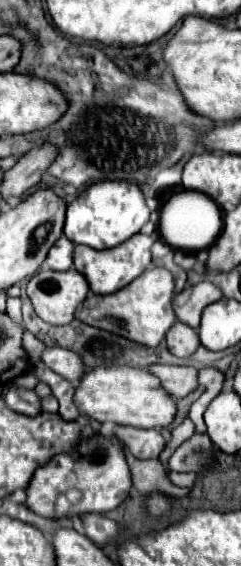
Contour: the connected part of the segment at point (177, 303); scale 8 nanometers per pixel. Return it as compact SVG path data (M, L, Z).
M199 282L195 286L185 288L181 294L177 294L173 298L173 308L175 308L177 320L191 328L199 328L201 310L205 306L217 302L219 298L223 298L223 292L219 286L215 286L211 282Z

